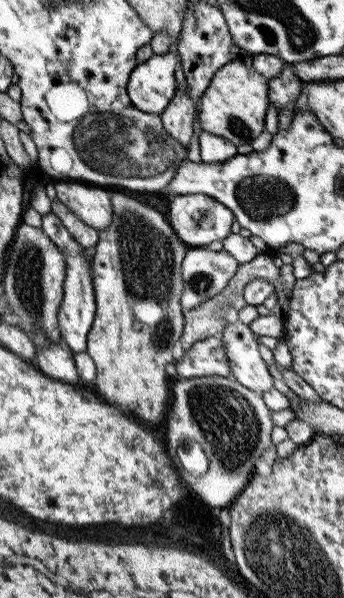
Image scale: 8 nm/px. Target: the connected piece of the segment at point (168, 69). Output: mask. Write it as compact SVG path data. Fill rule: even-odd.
M167 52L164 55L154 53L145 62L137 64L129 76L126 89L131 104L139 111L159 117L171 103L177 89L177 63L177 57Z

